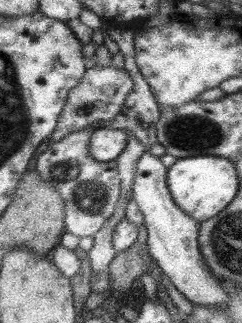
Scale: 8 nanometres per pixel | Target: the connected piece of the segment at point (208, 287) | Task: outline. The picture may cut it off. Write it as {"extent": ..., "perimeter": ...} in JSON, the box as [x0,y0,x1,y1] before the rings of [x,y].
{"extent":[131,152,226,307],"perimeter":[[[144,152],[136,162],[136,171],[131,185],[131,192],[137,209],[143,215],[143,223],[147,233],[147,249],[150,257],[168,281],[190,303],[206,305],[206,307],[220,307],[226,303],[226,292],[214,280],[213,273],[204,263],[197,244],[199,224],[187,217],[180,209],[168,191],[166,185],[166,171],[158,156]]]}

